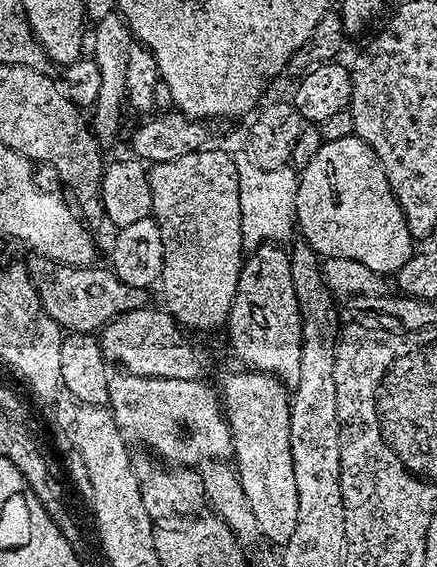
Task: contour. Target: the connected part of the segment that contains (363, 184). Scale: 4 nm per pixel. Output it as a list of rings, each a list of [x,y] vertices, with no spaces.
[[[354,135],[345,139],[324,141],[323,145],[309,159],[309,163],[299,173],[299,190],[293,206],[295,217],[299,220],[299,229],[303,232],[302,240],[310,245],[320,258],[357,260],[373,272],[394,275],[413,256],[413,238],[403,209],[395,192],[391,189],[389,179],[385,175],[385,167],[377,159],[377,155],[367,146],[367,142]]]

